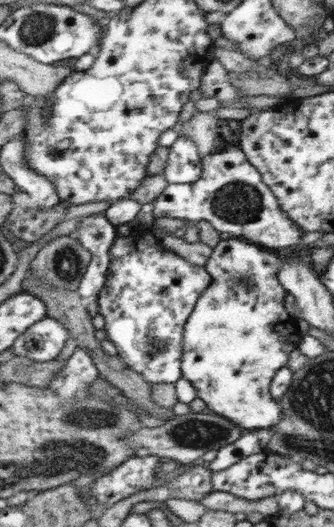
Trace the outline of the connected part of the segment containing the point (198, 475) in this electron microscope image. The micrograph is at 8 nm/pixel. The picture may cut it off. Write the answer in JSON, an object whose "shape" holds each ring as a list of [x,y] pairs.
{"shape":[[[195,463],[191,469],[169,481],[169,499],[202,500],[206,494],[214,491],[211,487],[211,473],[205,464]]]}

